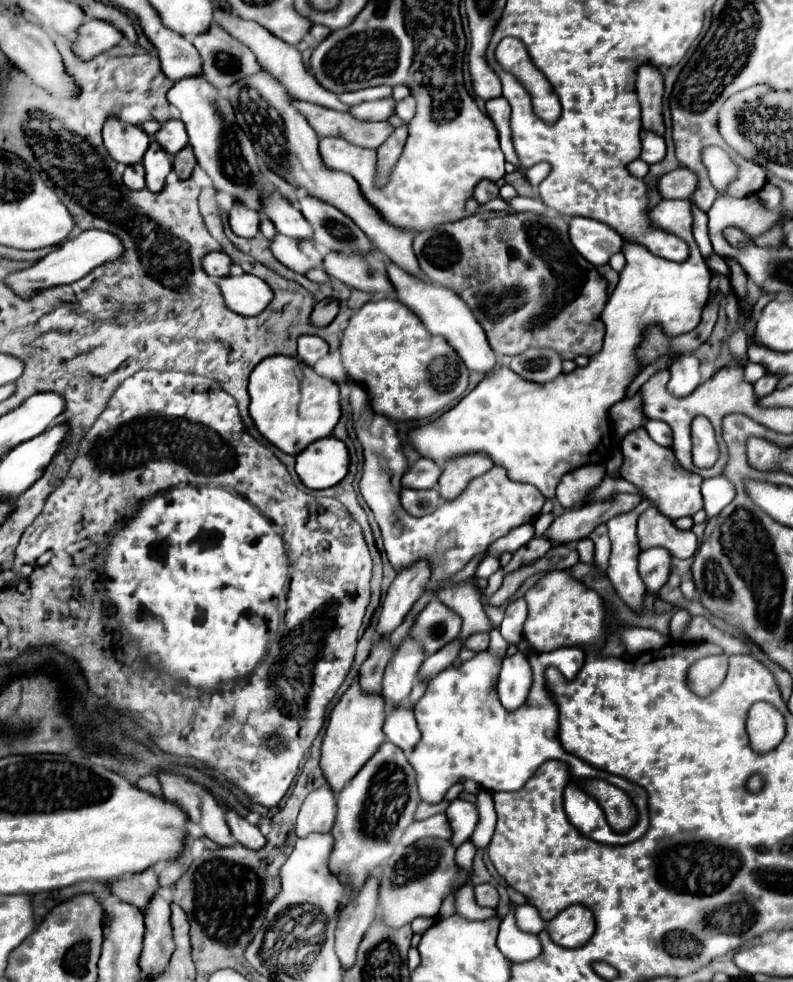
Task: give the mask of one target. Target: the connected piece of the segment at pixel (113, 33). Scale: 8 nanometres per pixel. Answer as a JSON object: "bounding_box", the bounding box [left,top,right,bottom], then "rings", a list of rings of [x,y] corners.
{"bounding_box":[72,20,122,60],"rings":[[[88,20],[78,28],[78,38],[72,42],[72,52],[80,60],[92,60],[94,56],[110,50],[122,40],[112,24],[102,20]]]}

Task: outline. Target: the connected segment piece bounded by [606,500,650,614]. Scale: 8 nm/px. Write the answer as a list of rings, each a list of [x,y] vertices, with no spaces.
[[[642,500],[632,512],[624,512],[624,514],[616,514],[612,520],[608,520],[608,532],[610,532],[610,542],[612,542],[612,554],[610,554],[610,566],[606,570],[610,582],[616,588],[616,594],[636,612],[636,614],[644,614],[646,606],[644,606],[644,598],[646,598],[646,588],[644,582],[638,574],[638,540],[636,540],[636,520],[638,516],[648,508],[650,504],[646,500]]]

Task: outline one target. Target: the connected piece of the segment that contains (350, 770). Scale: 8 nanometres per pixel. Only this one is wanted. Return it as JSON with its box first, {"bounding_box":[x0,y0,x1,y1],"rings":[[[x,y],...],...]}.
{"bounding_box":[320,680,386,794],"rings":[[[358,680],[352,682],[350,690],[346,690],[346,694],[334,706],[320,748],[320,770],[334,794],[338,794],[340,788],[344,788],[344,784],[348,784],[348,780],[352,780],[352,776],[356,776],[356,772],[366,764],[366,760],[374,756],[376,748],[380,748],[380,744],[386,742],[382,730],[384,718],[386,718],[386,704],[382,696],[364,694],[358,686]]]}

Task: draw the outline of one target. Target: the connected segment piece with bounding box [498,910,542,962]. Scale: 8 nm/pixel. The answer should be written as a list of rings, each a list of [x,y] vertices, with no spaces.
[[[514,910],[502,920],[498,934],[498,948],[510,962],[528,962],[540,956],[542,946],[536,934],[522,932],[514,922]]]

